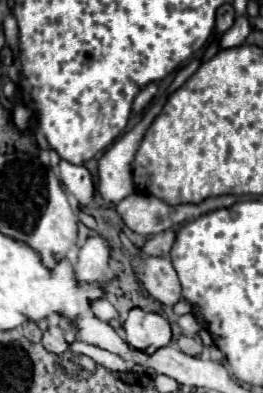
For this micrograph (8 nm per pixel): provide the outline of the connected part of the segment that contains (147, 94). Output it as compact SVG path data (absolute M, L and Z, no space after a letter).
M148 84L146 88L142 88L142 92L134 100L134 112L140 112L154 98L157 90L158 86L156 84Z

